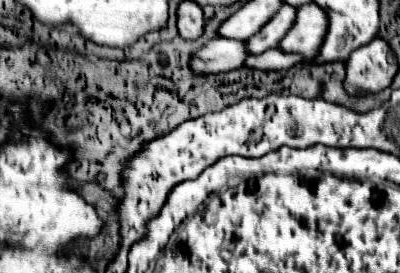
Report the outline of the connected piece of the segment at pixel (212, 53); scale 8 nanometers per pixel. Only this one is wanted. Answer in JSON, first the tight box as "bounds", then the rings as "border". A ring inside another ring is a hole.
{"bounds":[191,36,245,72],"border":[[[219,36],[193,54],[191,68],[195,72],[227,72],[243,66],[245,58],[245,40],[229,40]]]}

